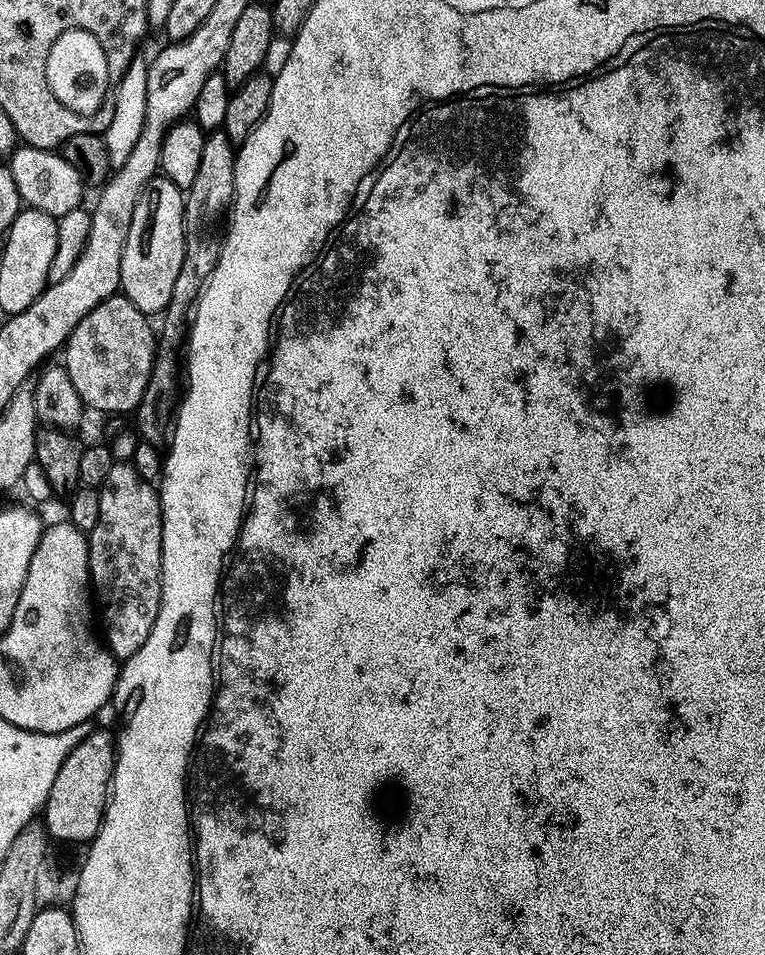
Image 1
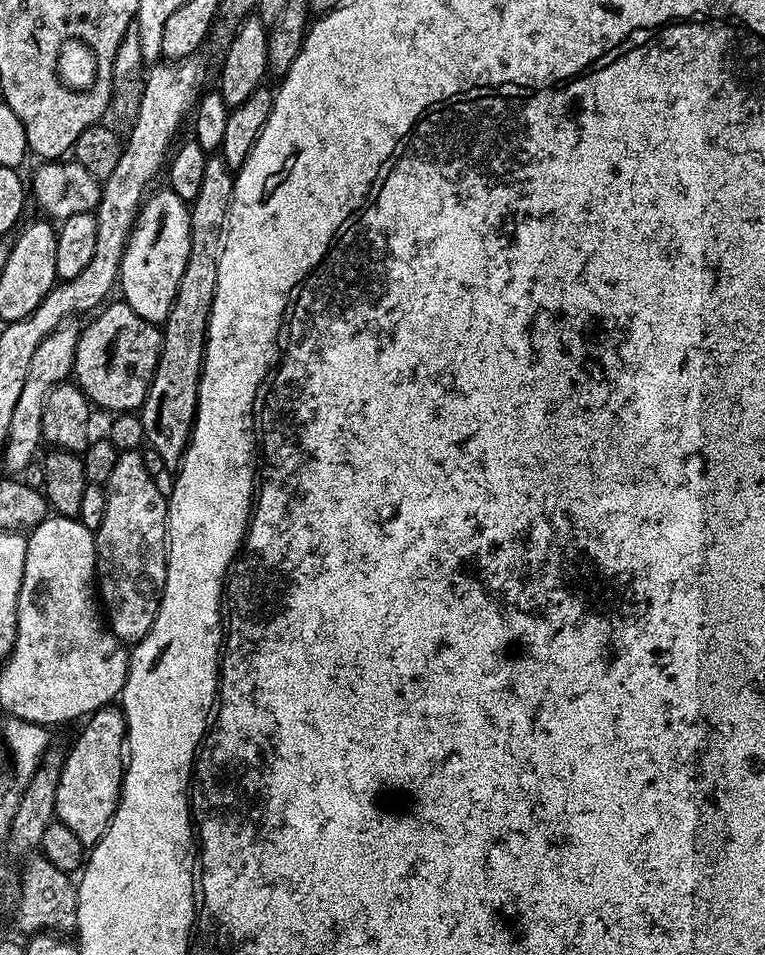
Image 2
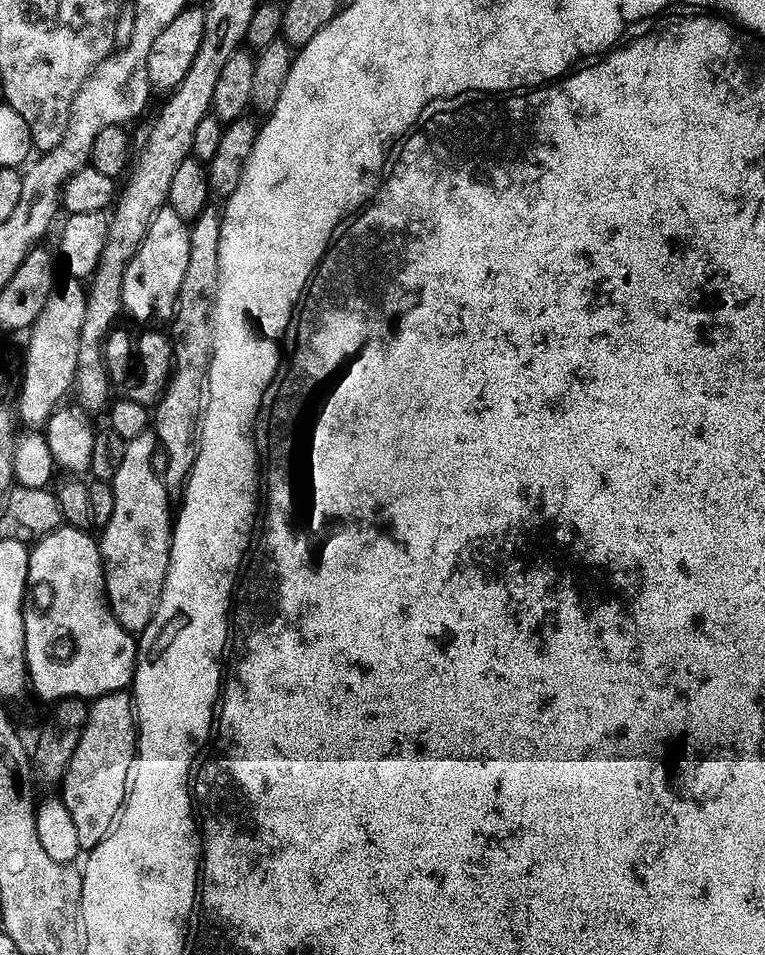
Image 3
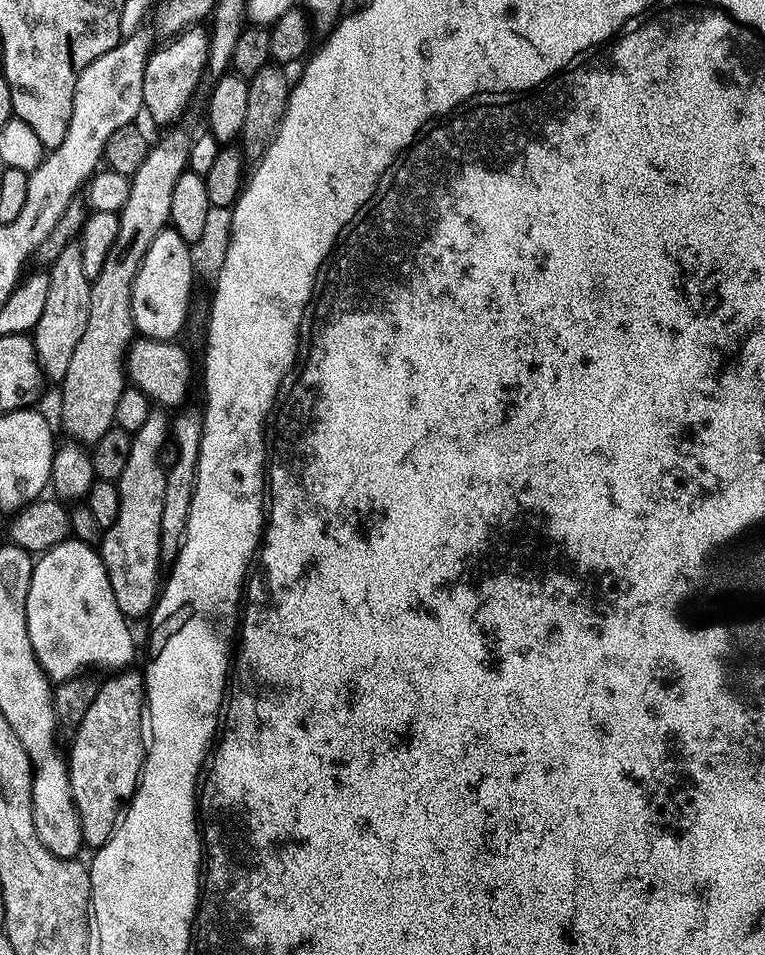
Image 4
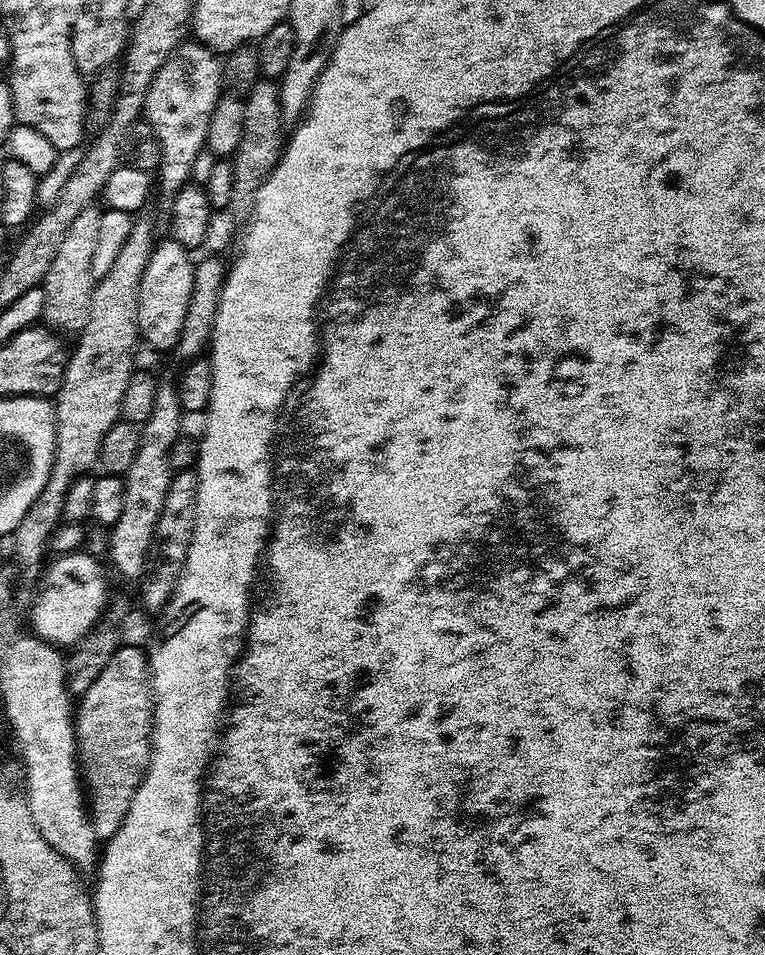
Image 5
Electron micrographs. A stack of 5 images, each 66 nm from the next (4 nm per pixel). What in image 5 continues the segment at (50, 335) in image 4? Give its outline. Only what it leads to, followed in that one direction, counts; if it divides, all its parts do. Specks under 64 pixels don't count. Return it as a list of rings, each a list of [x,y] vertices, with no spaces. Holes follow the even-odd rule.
[[[91,206],[82,210],[78,218],[74,218],[70,230],[66,230],[66,238],[58,255],[54,257],[50,270],[46,270],[43,282],[44,315],[43,323],[57,333],[72,332],[78,334],[86,326],[86,318],[90,318],[90,298],[92,297],[93,278],[90,262],[94,262],[94,246],[98,246],[100,233],[101,209]]]

